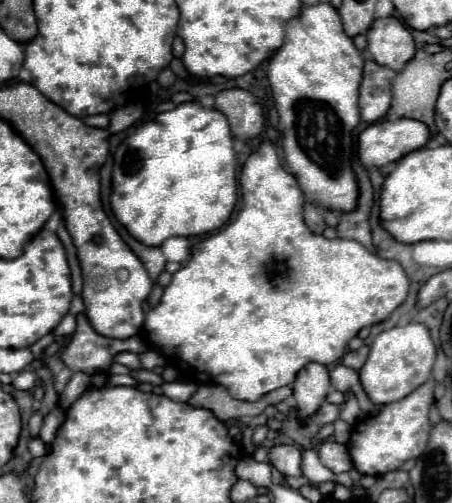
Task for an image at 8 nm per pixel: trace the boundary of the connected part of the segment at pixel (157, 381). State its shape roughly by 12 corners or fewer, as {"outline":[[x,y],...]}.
{"outline":[[133,369],[133,379],[149,385],[163,383],[159,375],[147,369]]}

